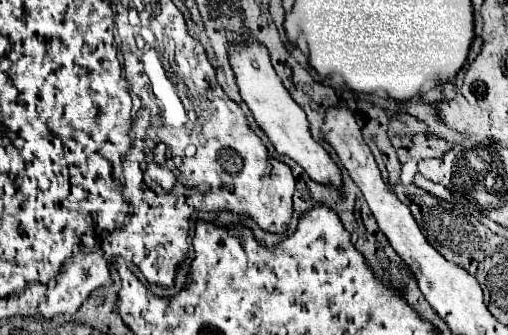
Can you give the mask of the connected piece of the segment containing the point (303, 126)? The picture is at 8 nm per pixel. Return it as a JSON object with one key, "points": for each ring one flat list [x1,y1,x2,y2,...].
{"points":[[246,43,240,47,232,45,228,49,228,57,230,57,232,69,236,73,236,83,240,87,240,95,242,95,244,103,248,105,248,109,252,111,260,129,266,133,266,137,274,145,274,149,280,155,294,159,308,173,308,177,312,181,322,183,322,185,332,185,342,193,342,173,340,173,338,165,332,161,328,151,312,139,312,135,308,131,306,113,282,85,280,77,276,75,274,67,270,63,270,55,268,55,266,47,260,43]]}

